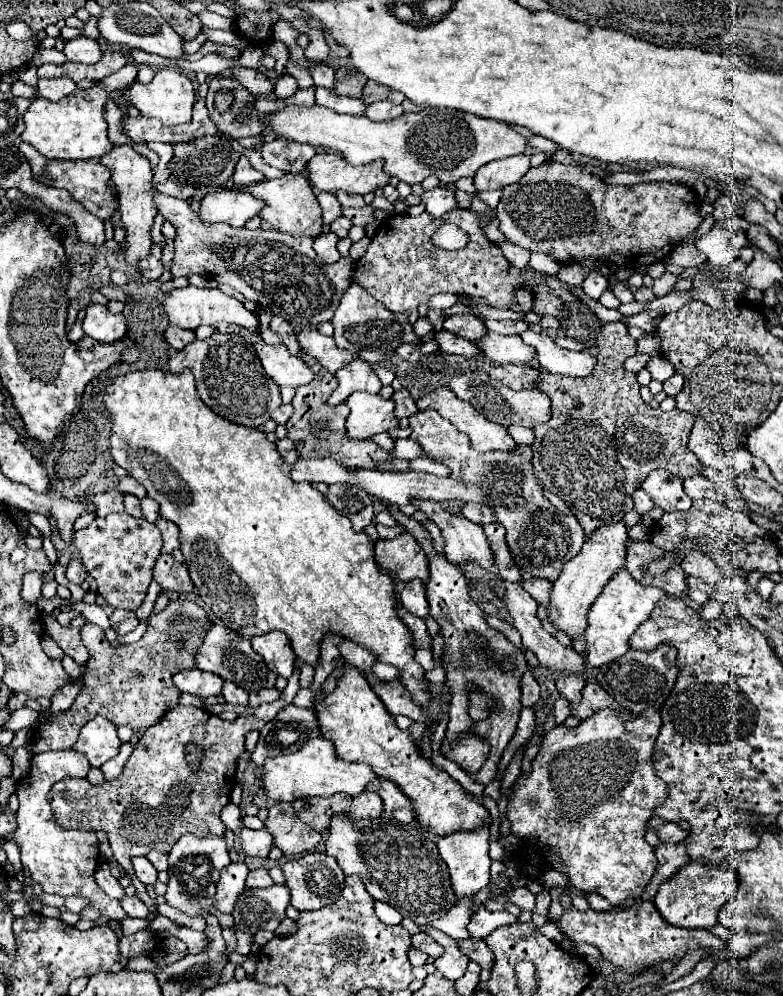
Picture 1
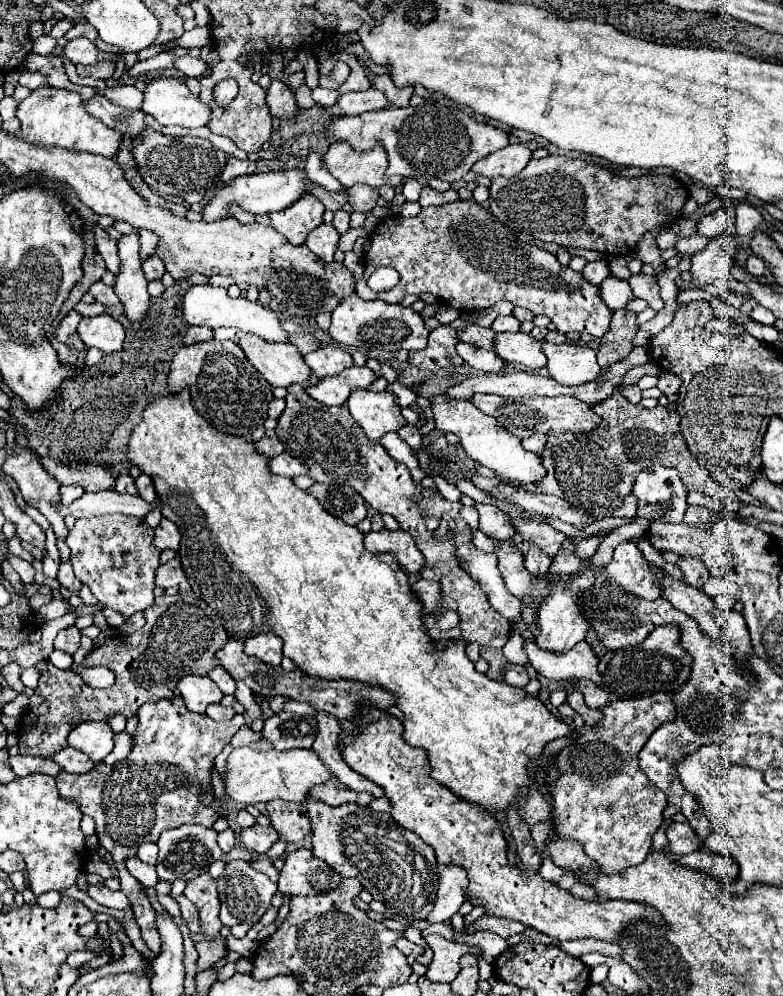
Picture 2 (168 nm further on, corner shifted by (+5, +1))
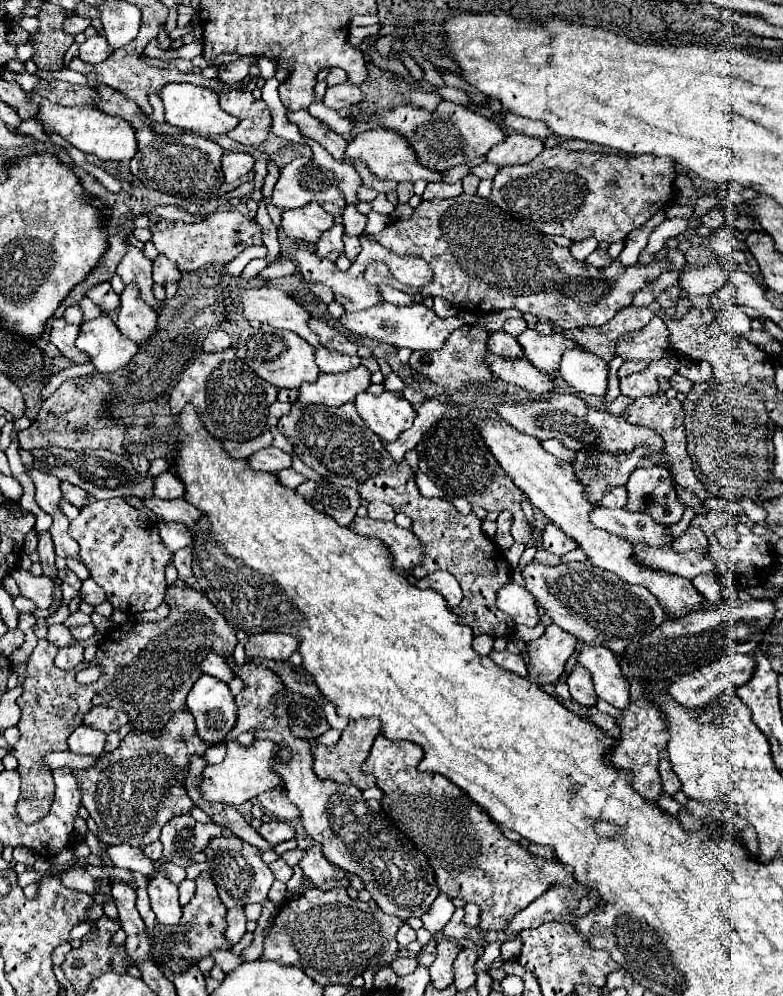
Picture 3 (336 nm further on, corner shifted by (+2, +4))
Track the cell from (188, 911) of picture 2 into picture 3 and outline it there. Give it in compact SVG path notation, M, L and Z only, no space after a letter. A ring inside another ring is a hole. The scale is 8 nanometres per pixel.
M182 880L180 882L180 904L182 906L186 906L188 904L188 900L194 896L194 890L196 890L196 884L194 884L194 880Z

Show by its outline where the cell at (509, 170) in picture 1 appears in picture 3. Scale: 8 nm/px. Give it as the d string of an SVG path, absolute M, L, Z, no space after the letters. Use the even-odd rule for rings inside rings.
M508 134L504 142L490 148L486 160L498 166L512 166L512 164L526 164L536 158L544 150L544 142L540 138L524 136L524 134Z

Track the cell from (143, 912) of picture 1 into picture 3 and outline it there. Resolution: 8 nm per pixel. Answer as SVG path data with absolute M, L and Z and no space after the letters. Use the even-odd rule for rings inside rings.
M72 866L70 870L66 870L66 872L60 876L60 882L62 882L66 888L78 890L78 892L86 892L86 894L92 894L92 892L96 892L96 888L98 888L96 880L94 880L82 866Z

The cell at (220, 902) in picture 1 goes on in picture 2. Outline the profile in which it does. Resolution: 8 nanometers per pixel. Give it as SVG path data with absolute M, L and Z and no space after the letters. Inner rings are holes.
M209 873L191 879L185 887L185 897L191 899L199 909L199 921L205 935L217 935L223 927L219 921L219 897L217 897L217 879Z

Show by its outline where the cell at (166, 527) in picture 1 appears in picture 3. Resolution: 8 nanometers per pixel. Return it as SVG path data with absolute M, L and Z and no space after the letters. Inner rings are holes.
M160 522L158 524L158 530L160 530L160 536L162 536L162 542L168 550L176 552L180 548L186 548L186 546L192 546L192 536L190 536L190 530L184 526L184 524L174 524L174 522Z

